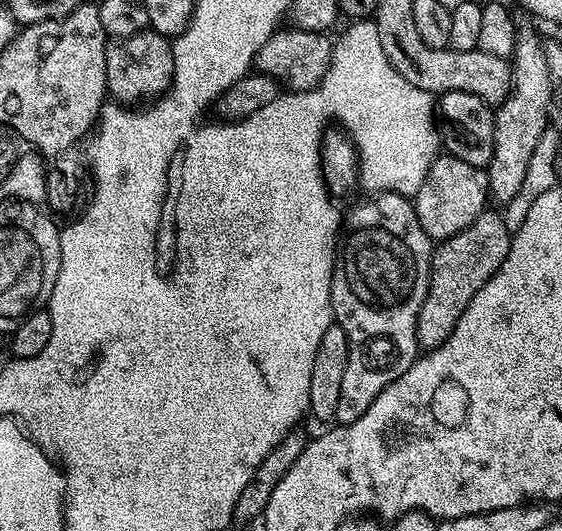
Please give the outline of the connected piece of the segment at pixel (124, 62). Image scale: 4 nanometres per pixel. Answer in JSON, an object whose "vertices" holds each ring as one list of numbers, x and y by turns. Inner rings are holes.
{"vertices":[[147,28,135,35,110,40,106,47,108,96,117,103,149,103,173,84,173,47,170,38]]}

